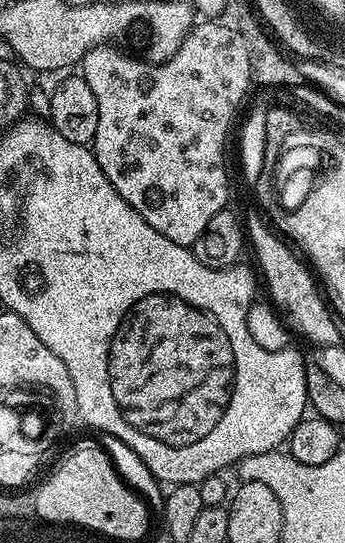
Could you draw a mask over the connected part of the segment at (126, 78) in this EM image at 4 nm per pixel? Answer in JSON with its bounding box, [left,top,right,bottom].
[81,22,253,246]

